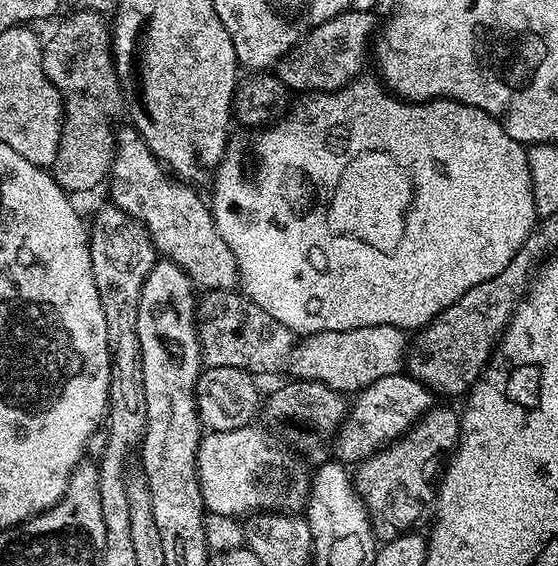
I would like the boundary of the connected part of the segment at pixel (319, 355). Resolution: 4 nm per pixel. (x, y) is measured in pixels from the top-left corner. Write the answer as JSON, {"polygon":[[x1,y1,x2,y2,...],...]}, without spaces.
{"polygon":[[369,325,361,329,304,335,294,344,289,371,296,379,321,381,334,391,358,393,373,385,373,381,378,381,380,377,397,375,404,370,409,350,407,335,404,328,393,325]]}

